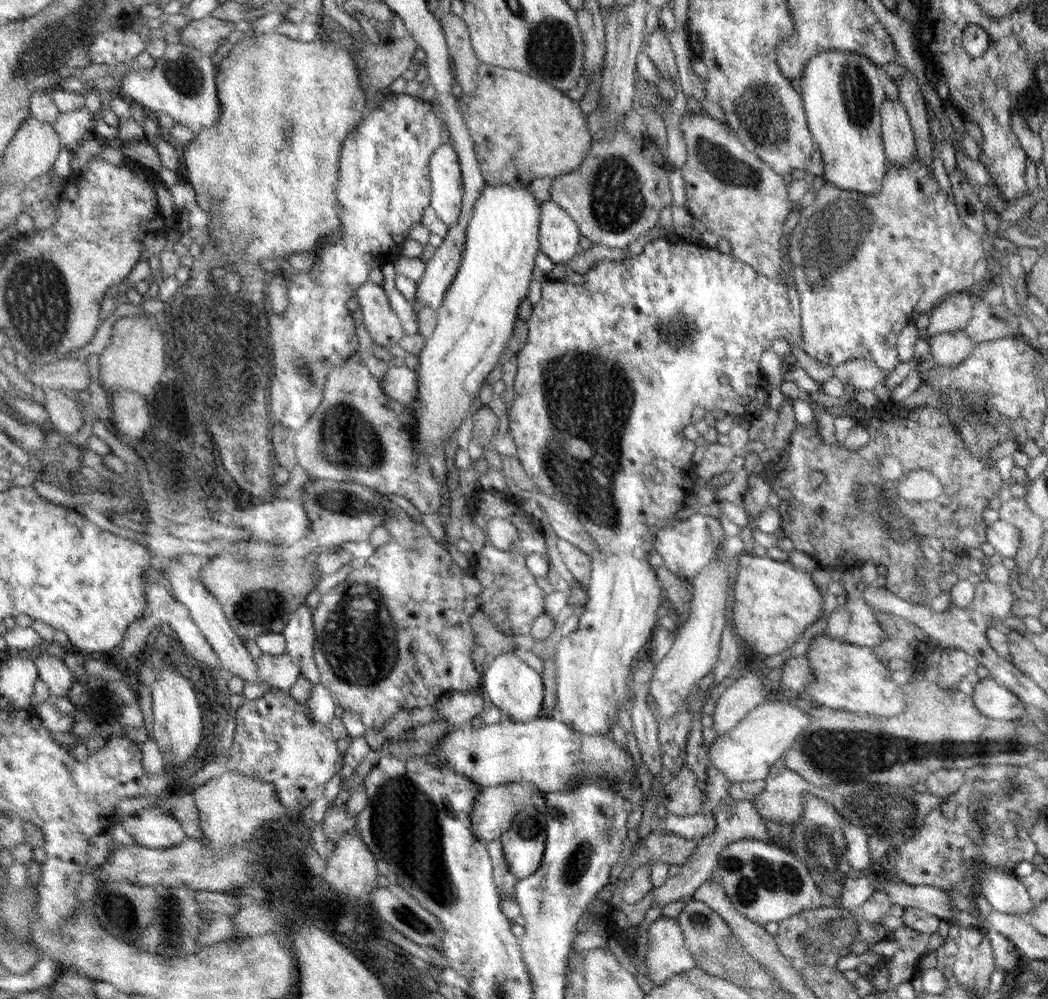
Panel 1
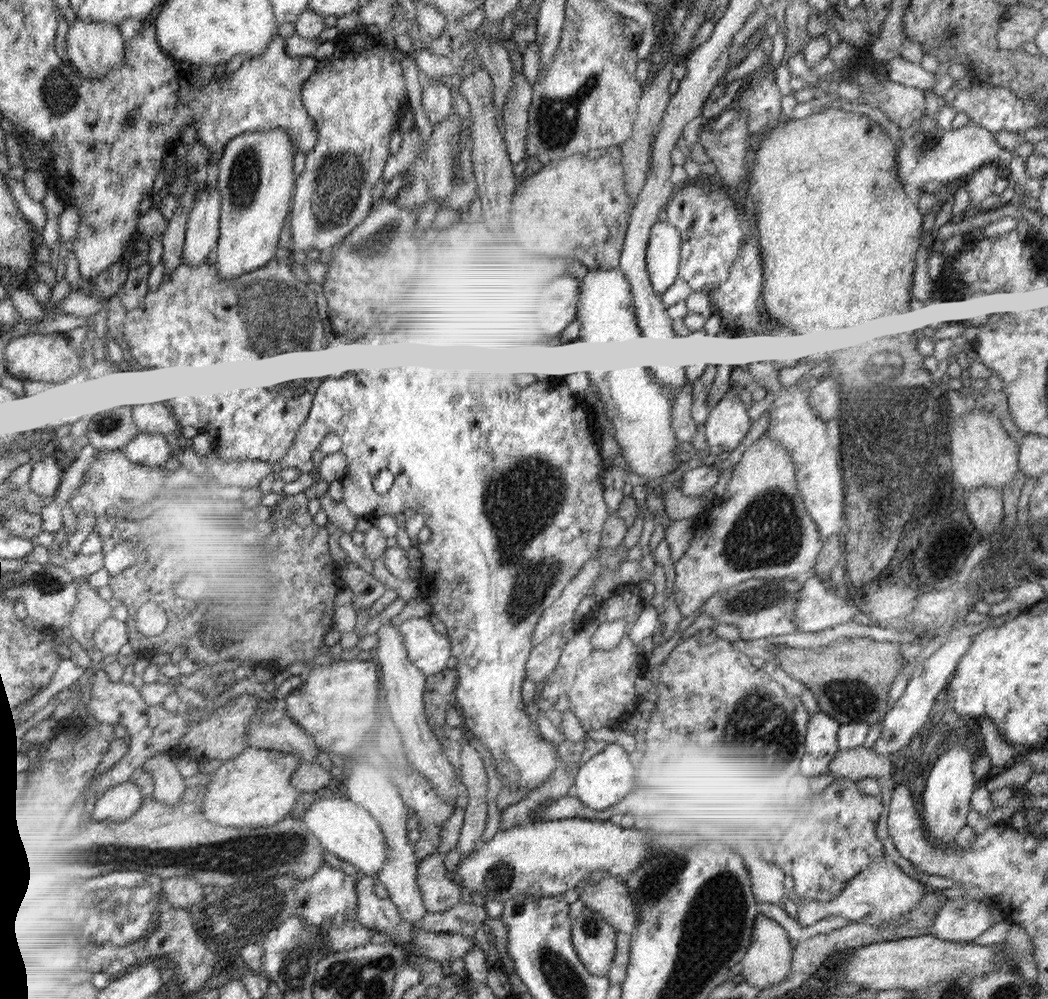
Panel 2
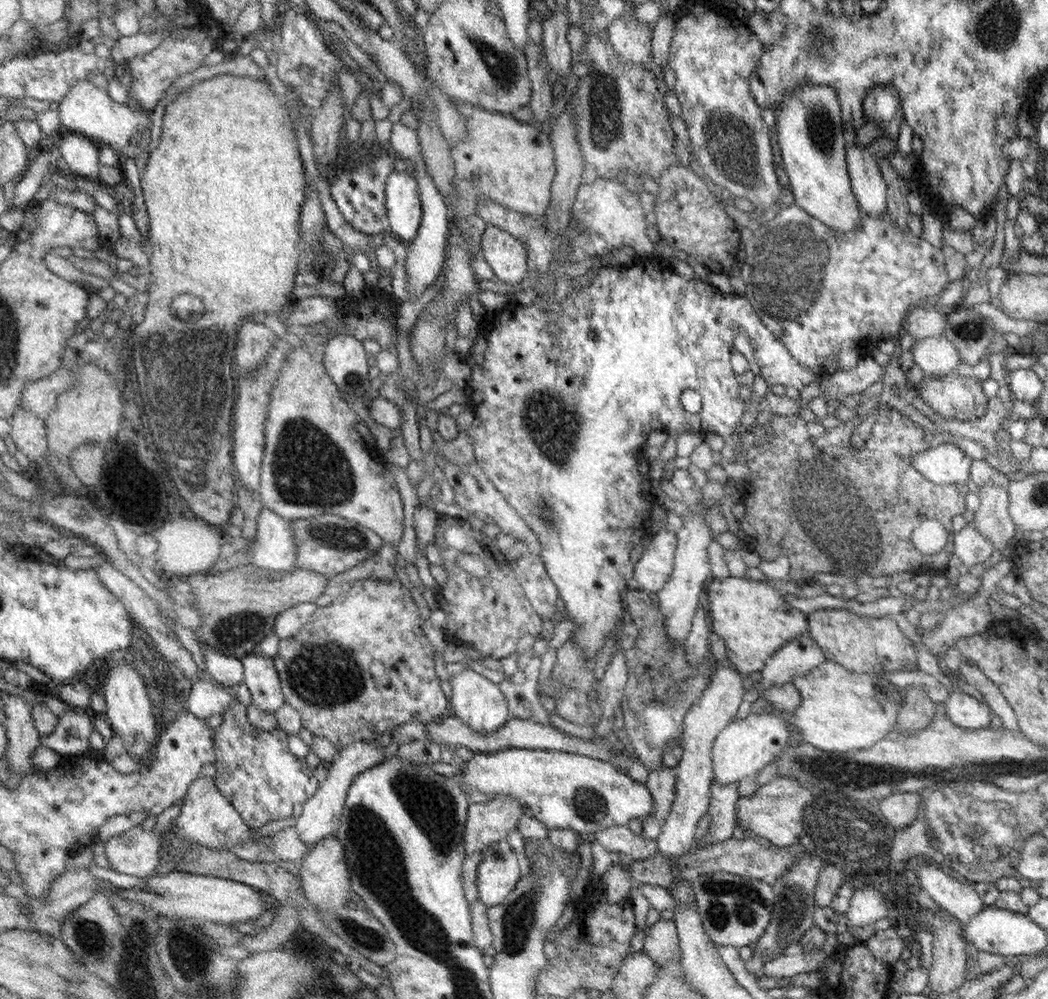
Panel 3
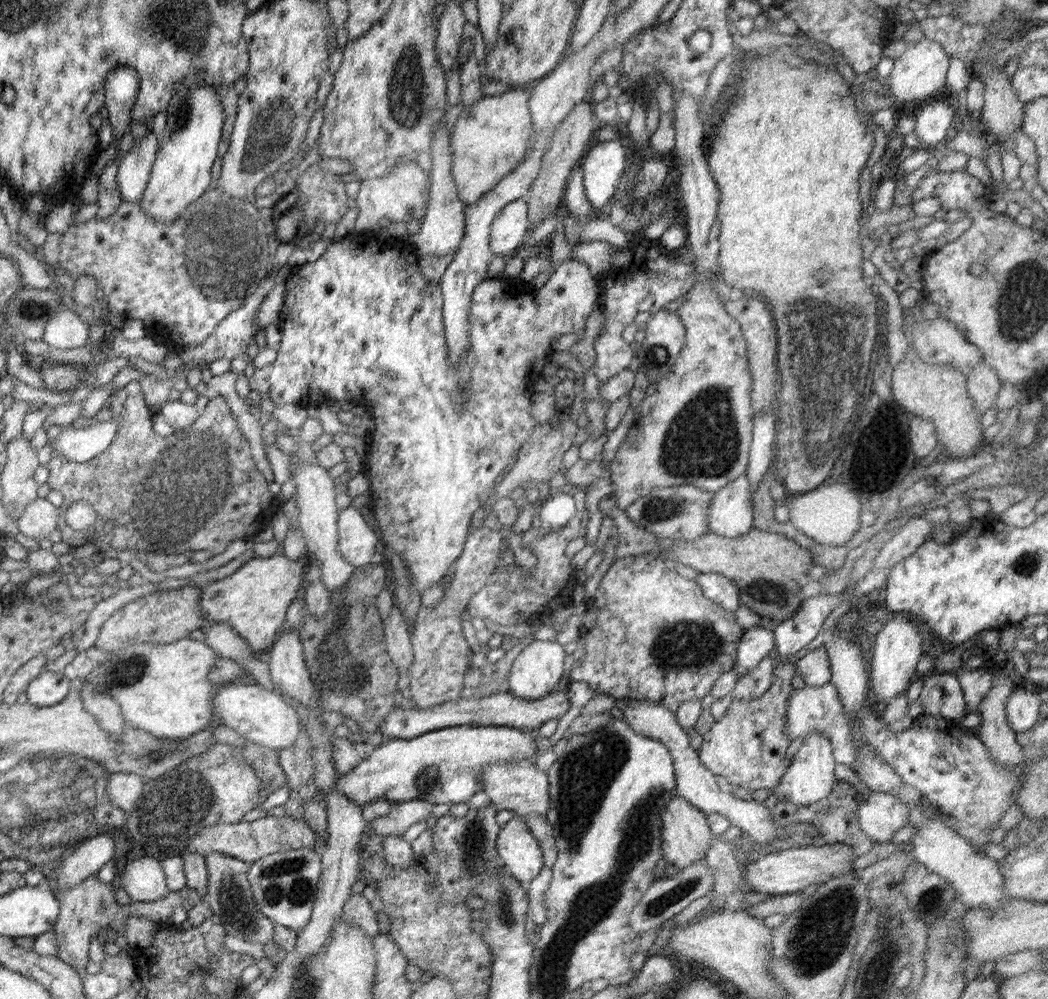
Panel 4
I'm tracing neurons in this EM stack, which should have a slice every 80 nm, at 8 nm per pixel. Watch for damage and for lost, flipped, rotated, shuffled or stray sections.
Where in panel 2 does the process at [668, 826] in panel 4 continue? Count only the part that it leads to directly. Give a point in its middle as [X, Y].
[767, 963]

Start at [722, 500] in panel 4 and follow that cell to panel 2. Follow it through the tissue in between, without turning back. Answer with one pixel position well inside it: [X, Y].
[817, 610]

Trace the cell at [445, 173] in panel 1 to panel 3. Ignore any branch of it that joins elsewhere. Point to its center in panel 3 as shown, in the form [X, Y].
[402, 200]

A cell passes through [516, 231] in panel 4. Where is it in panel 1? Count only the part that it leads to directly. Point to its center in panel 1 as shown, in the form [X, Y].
[558, 234]

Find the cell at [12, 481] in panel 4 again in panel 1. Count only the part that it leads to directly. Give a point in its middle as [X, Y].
[1016, 512]

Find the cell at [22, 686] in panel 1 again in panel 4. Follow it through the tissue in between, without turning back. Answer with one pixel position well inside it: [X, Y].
[1023, 708]

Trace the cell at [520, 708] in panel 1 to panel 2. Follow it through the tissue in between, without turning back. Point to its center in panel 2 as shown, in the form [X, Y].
[607, 778]

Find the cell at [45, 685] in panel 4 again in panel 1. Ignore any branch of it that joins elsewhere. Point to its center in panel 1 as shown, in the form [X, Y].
[991, 700]

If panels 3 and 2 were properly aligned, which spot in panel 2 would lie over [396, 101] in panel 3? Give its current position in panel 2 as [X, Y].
[667, 152]

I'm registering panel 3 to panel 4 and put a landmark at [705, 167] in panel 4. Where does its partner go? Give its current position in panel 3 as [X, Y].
[302, 197]

